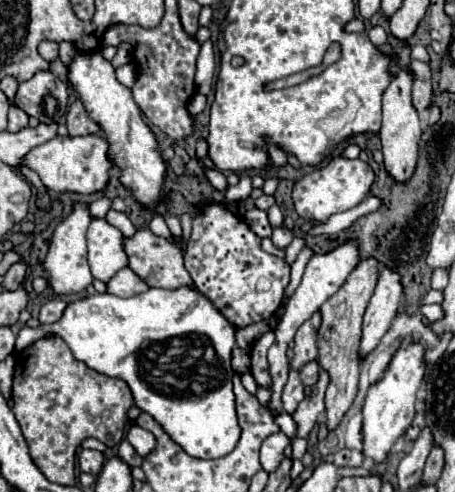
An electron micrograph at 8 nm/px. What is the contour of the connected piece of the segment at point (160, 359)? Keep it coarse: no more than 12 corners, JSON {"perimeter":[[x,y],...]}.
{"perimeter":[[194,288],[94,294],[54,334],[194,458],[234,450],[236,330]]}

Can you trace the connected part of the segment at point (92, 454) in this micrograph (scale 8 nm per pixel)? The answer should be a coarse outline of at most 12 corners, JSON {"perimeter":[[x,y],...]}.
{"perimeter":[[82,450],[78,466],[82,472],[98,476],[104,456],[98,450]]}

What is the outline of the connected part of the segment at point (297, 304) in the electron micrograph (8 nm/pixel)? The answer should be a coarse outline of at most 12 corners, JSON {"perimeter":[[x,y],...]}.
{"perimeter":[[358,242],[312,256],[274,328],[272,398],[282,414],[288,342],[360,262]]}

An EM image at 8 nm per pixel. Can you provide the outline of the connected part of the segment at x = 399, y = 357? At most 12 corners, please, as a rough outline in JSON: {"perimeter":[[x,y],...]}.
{"perimeter":[[400,346],[362,408],[362,454],[378,464],[414,420],[426,372]]}

